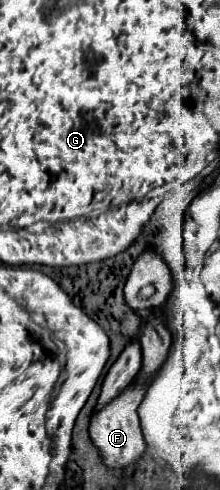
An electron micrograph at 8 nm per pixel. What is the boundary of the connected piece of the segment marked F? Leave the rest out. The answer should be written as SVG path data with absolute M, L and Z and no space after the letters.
M129 385L115 401L105 405L105 409L101 409L99 413L95 413L91 417L89 437L91 437L93 445L97 447L101 461L113 471L125 469L125 467L137 463L141 459L141 455L145 453L145 441L143 441L143 433L139 429L139 417L137 417L137 407L143 401L145 391L147 391L147 385L141 385L141 387Z

